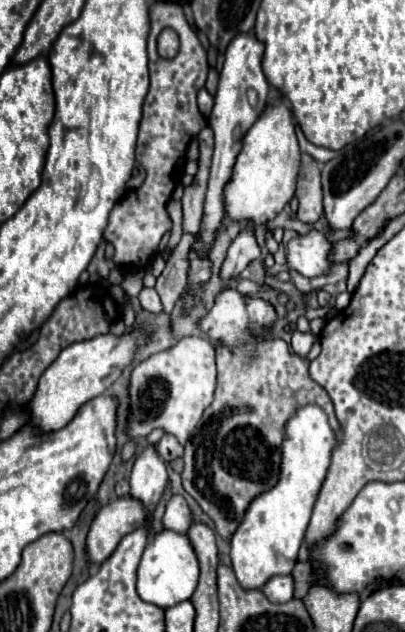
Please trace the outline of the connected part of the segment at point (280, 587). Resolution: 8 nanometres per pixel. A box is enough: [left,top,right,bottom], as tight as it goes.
[262,576,294,602]

